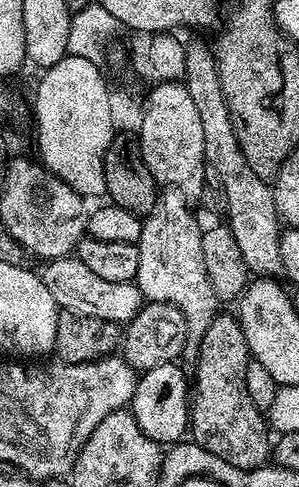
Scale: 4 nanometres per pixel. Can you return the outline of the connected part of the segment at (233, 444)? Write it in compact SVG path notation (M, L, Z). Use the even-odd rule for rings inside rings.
M224 311L217 312L216 317L210 323L210 327L206 329L203 336L198 339L198 345L200 345L200 359L196 363L196 381L194 377L194 394L192 397L192 404L190 407L190 433L193 440L197 445L200 445L204 450L210 451L212 455L216 455L220 459L224 459L226 462L231 463L234 467L239 467L242 470L254 470L259 469L261 466L267 464L272 455L272 439L268 437L270 434L267 420L263 415L263 412L257 407L248 391L246 391L246 369L250 360L250 354L247 347L247 341L243 337L243 329L240 326L239 320L230 312L224 313Z

